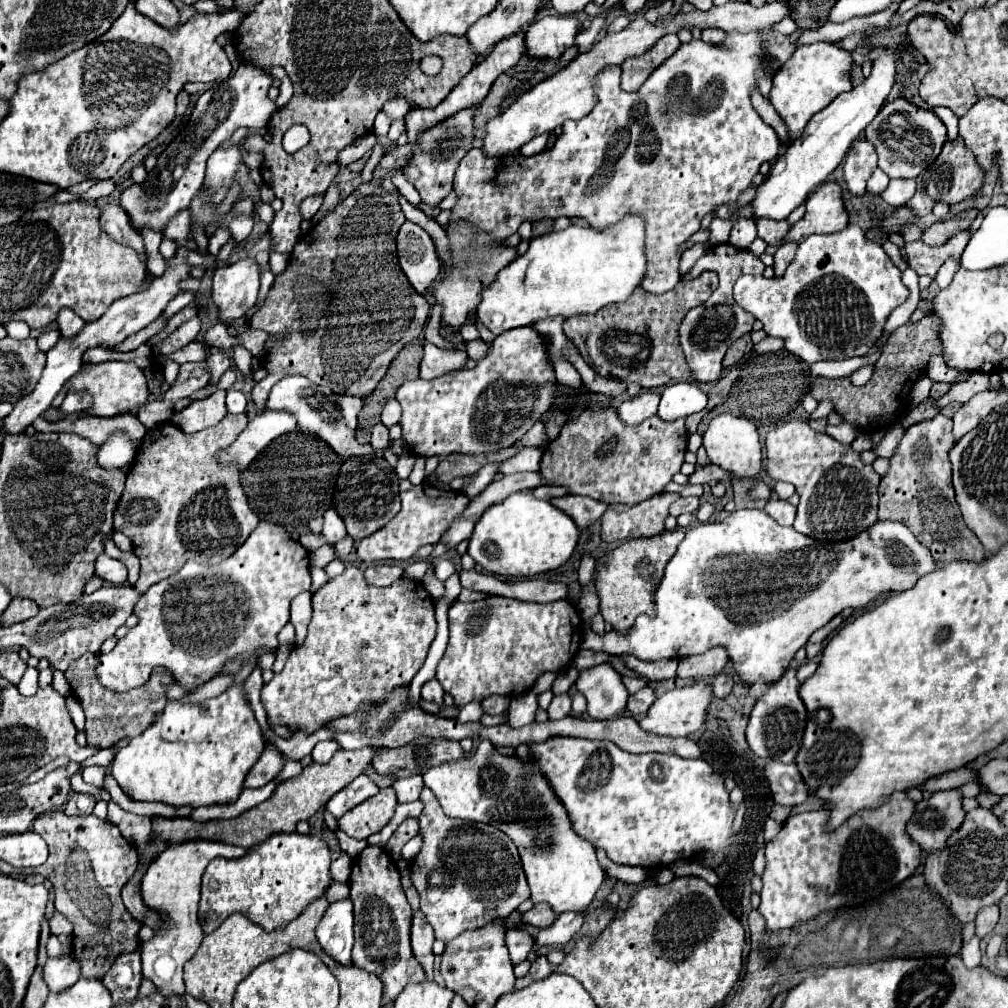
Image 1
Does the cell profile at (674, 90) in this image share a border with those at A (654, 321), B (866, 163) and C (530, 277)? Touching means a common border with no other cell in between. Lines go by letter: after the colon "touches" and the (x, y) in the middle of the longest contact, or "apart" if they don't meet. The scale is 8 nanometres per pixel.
A: touches (660, 293)
B: apart
C: touches (643, 240)

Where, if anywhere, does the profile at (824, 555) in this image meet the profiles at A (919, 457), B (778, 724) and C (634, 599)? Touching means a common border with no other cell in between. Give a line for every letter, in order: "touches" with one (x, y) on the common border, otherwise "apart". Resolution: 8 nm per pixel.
A: touches (914, 536)
B: touches (782, 675)
C: touches (654, 593)

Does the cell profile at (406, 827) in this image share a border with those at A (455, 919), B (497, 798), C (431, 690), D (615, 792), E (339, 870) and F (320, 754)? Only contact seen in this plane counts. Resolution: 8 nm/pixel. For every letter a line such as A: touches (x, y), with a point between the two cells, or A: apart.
A: touches (418, 825)
B: apart
C: apart
D: apart
E: apart
F: apart

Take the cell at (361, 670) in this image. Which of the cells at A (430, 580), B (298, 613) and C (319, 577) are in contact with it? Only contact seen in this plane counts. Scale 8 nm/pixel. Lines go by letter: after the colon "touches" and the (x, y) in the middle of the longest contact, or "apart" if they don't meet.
A: touches (427, 592)
B: touches (307, 624)
C: touches (321, 586)

